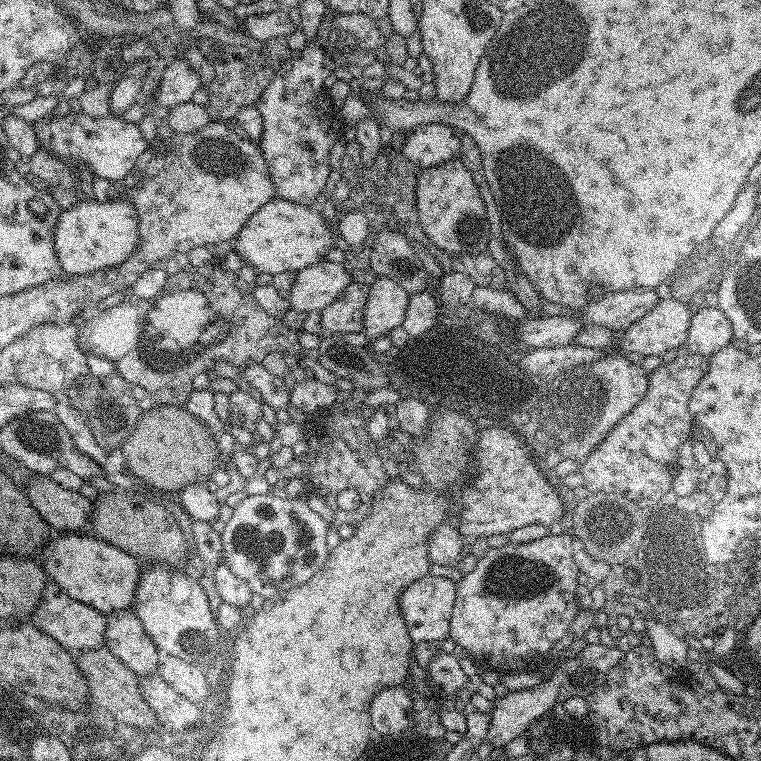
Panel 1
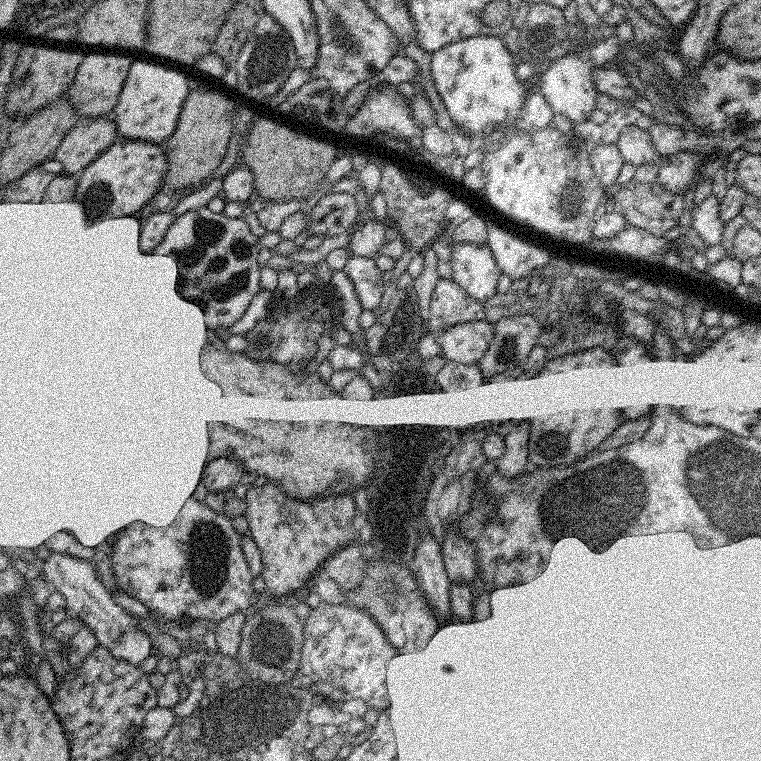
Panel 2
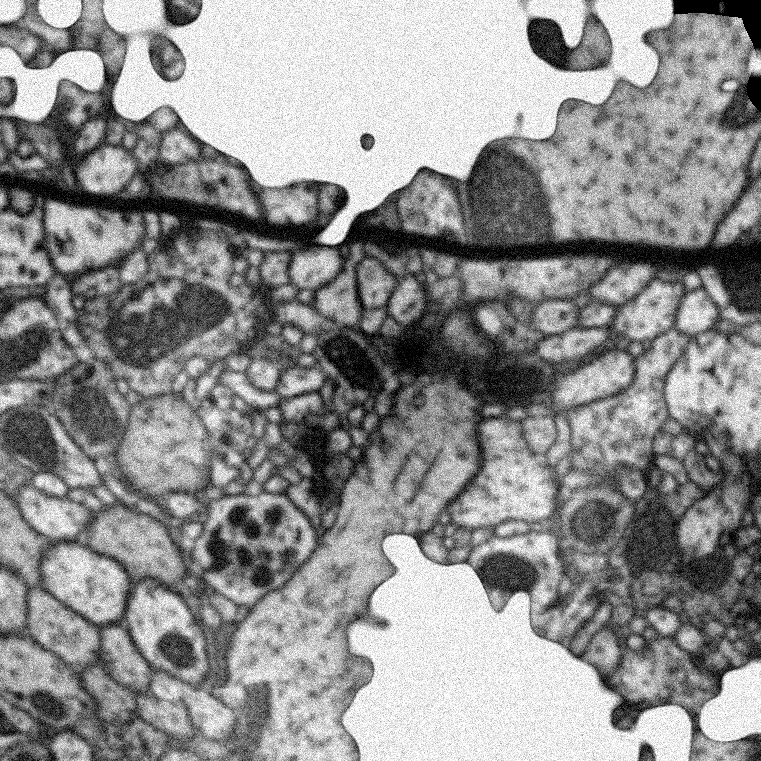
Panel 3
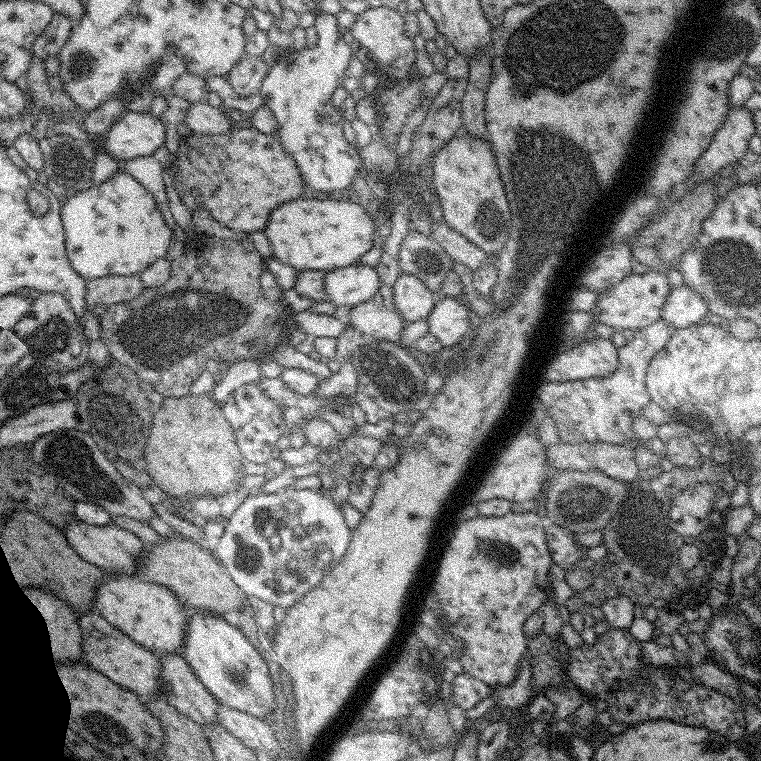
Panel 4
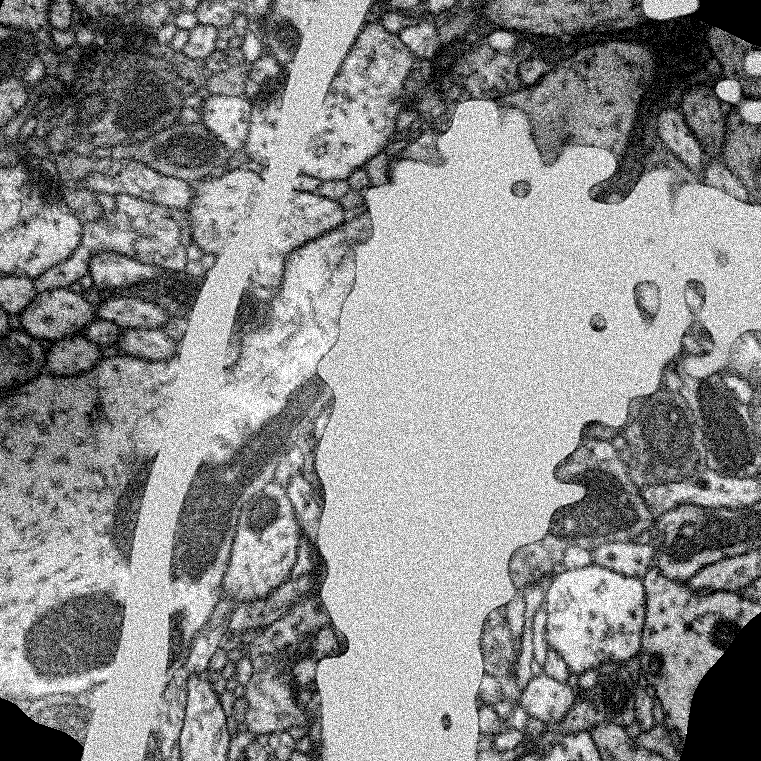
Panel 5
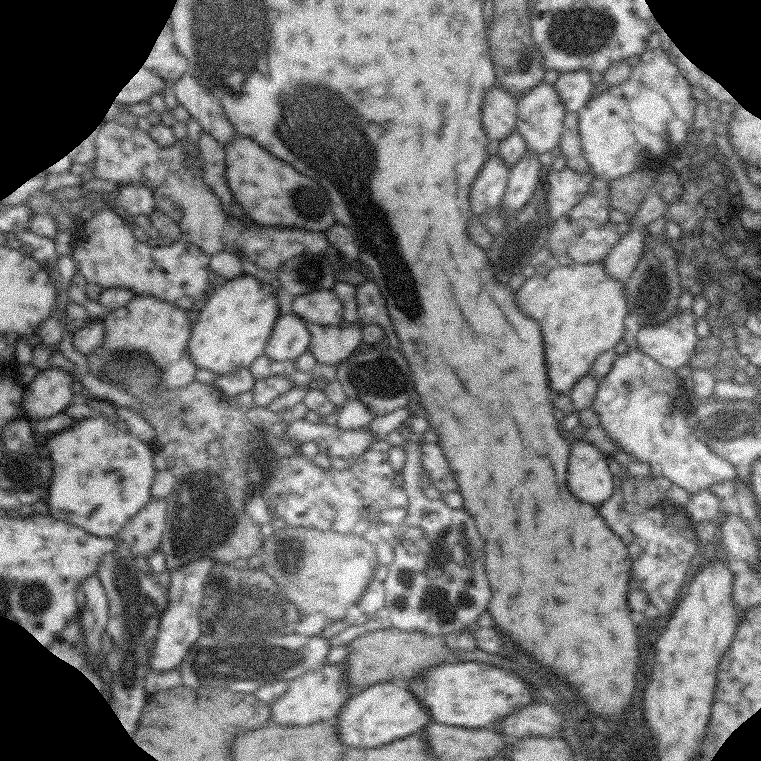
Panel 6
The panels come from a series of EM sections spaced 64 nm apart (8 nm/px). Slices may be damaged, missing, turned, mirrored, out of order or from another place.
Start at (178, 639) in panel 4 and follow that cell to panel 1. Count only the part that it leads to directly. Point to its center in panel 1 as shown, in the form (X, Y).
(89, 570)

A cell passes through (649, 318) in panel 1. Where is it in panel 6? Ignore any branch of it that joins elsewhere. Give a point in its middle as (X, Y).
(542, 114)

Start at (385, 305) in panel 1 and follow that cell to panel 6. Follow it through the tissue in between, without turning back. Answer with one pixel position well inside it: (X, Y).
(321, 306)

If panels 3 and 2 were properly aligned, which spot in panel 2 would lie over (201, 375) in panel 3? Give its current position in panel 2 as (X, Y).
(364, 182)

